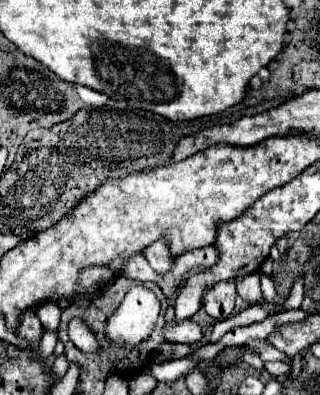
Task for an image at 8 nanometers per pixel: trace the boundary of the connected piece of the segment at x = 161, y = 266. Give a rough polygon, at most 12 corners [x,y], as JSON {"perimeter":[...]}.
{"perimeter":[[165,240],[149,246],[145,258],[159,274],[171,268],[175,258]]}

